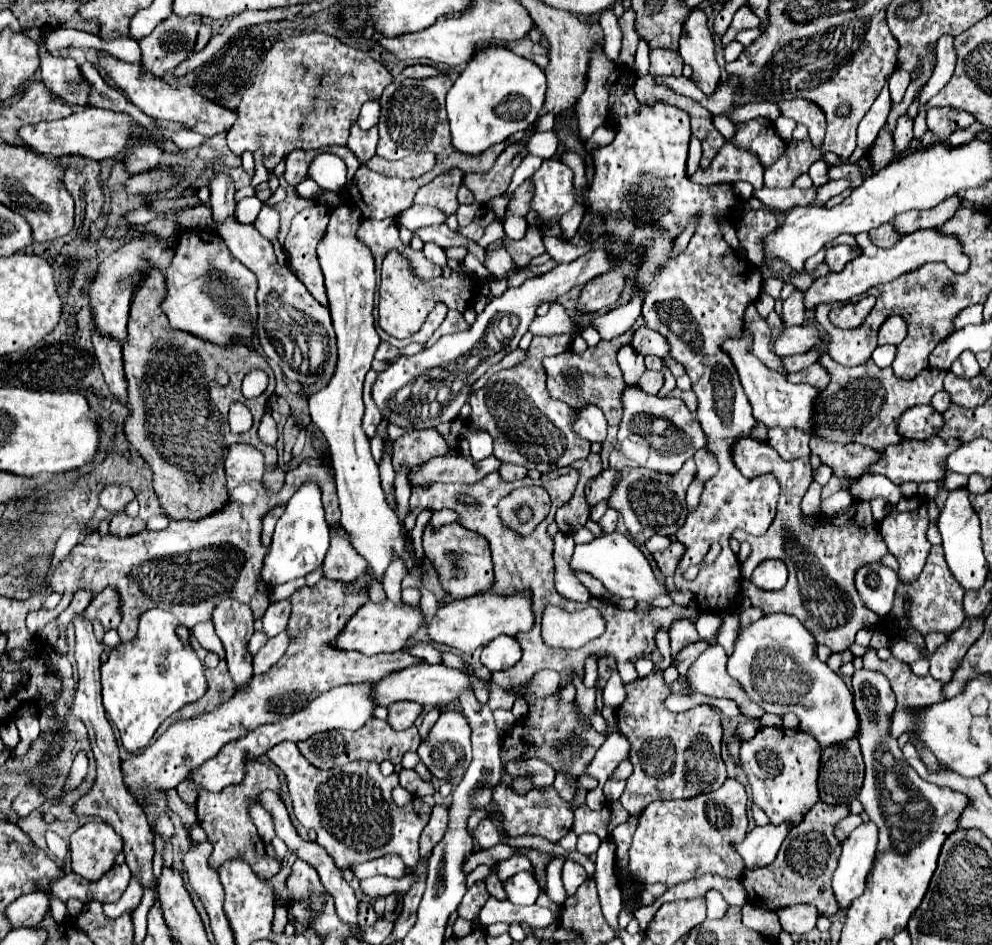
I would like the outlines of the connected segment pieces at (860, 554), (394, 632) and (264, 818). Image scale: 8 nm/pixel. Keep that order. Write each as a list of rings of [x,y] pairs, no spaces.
[[[740,440],[736,446],[734,446],[734,464],[738,470],[742,470],[744,476],[748,478],[756,478],[756,476],[762,476],[762,474],[774,474],[780,482],[780,506],[778,506],[778,514],[772,522],[772,526],[766,530],[766,534],[760,536],[760,538],[752,538],[752,535],[747,534],[743,530],[735,530],[731,537],[736,540],[743,540],[750,542],[752,546],[752,556],[772,556],[772,558],[780,558],[782,562],[786,562],[788,566],[788,572],[790,572],[790,578],[788,578],[788,584],[778,590],[778,592],[764,592],[764,590],[758,590],[756,586],[744,586],[742,588],[742,596],[750,598],[752,606],[760,608],[764,612],[764,616],[768,614],[776,614],[776,612],[784,612],[784,614],[792,614],[796,616],[810,632],[812,636],[818,640],[818,644],[826,644],[832,652],[844,652],[852,646],[852,640],[856,636],[856,632],[864,626],[876,626],[880,624],[882,620],[870,612],[858,592],[854,584],[854,575],[857,570],[870,562],[878,562],[888,550],[886,550],[886,544],[878,534],[878,528],[876,528],[876,522],[872,518],[872,512],[870,512],[870,504],[868,502],[854,502],[840,518],[814,518],[814,516],[804,516],[802,510],[800,510],[800,500],[804,496],[806,490],[814,480],[812,474],[812,468],[810,464],[810,458],[798,458],[798,460],[792,460],[792,462],[786,462],[782,460],[774,448],[770,448],[768,444],[764,442],[758,442],[758,440]]]
[[[388,600],[384,604],[366,602],[346,622],[344,630],[340,632],[338,638],[332,640],[332,644],[338,650],[356,650],[356,652],[362,652],[366,656],[374,656],[374,654],[380,654],[380,652],[396,652],[396,650],[402,650],[402,646],[406,644],[408,636],[418,632],[420,626],[422,626],[422,612],[420,612],[420,608],[412,608],[408,604],[398,608],[392,602],[388,602]]]
[[[254,804],[250,810],[252,810],[250,812],[252,814],[252,820],[254,820],[256,828],[258,828],[258,834],[262,836],[264,842],[270,842],[276,836],[274,826],[272,826],[272,816],[260,804]]]

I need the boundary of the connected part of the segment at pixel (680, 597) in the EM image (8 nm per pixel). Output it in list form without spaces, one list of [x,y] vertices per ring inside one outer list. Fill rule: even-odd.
[[[673,575],[668,576],[668,578],[666,578],[665,584],[669,592],[669,595],[673,599],[675,604],[678,604],[681,606],[688,606],[689,602],[694,598],[694,595],[690,591],[677,593],[677,590],[674,584]]]

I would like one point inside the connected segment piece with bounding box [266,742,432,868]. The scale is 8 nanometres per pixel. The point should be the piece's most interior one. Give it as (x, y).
(350, 808)

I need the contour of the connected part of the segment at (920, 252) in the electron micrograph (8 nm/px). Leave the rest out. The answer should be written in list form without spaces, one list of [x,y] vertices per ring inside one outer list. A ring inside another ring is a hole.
[[[934,228],[930,230],[918,230],[912,234],[906,234],[896,242],[892,248],[876,248],[868,234],[858,234],[856,242],[864,248],[864,254],[844,266],[842,272],[832,272],[830,276],[818,278],[804,294],[804,306],[808,310],[814,310],[818,304],[834,304],[834,302],[848,302],[856,296],[862,296],[868,288],[890,282],[898,278],[900,274],[906,274],[910,270],[920,268],[926,262],[946,262],[949,268],[955,273],[964,273],[970,265],[969,258],[960,250],[960,242],[954,236],[942,236]]]

